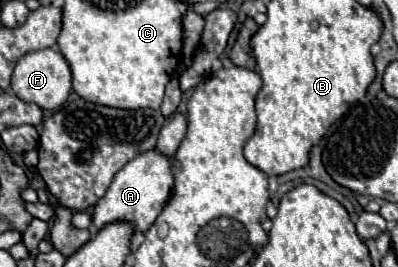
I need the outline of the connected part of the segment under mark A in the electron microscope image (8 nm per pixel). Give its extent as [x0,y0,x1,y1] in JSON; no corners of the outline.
[92,148,174,234]

